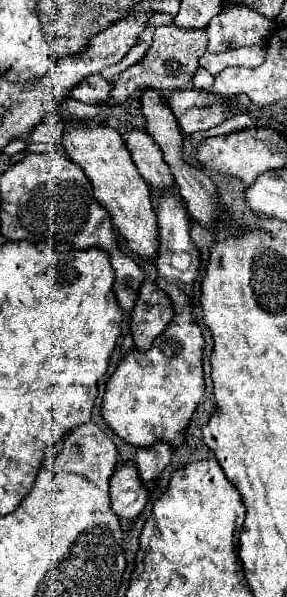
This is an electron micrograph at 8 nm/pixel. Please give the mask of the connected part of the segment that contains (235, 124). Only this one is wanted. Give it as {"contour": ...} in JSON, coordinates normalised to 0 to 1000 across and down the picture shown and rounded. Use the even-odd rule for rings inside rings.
{"contour":[[[829,191],[784,201],[784,204],[763,208],[763,211],[707,221],[672,223],[666,228],[672,228],[679,235],[693,235],[693,238],[700,238],[728,229],[784,226],[843,216],[871,216],[878,213],[889,213],[885,199],[871,198],[857,191]]]}

